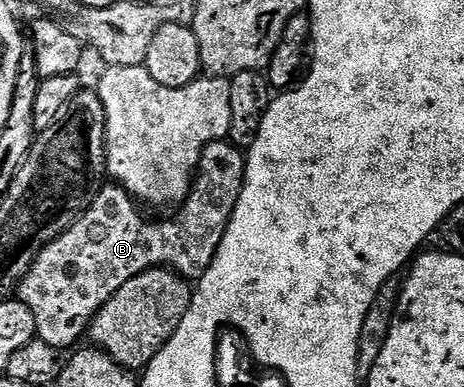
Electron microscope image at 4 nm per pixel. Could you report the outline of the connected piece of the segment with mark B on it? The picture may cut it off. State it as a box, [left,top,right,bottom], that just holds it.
[19,141,246,351]

